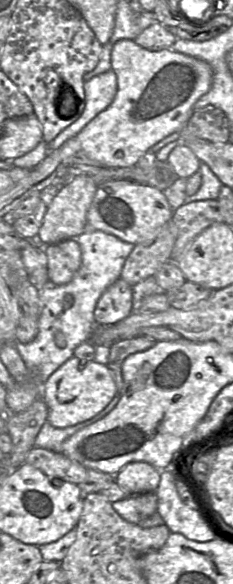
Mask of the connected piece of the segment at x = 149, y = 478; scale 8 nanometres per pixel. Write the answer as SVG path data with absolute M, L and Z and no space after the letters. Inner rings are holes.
M146 462L126 464L115 476L115 482L128 494L155 492L161 472Z

